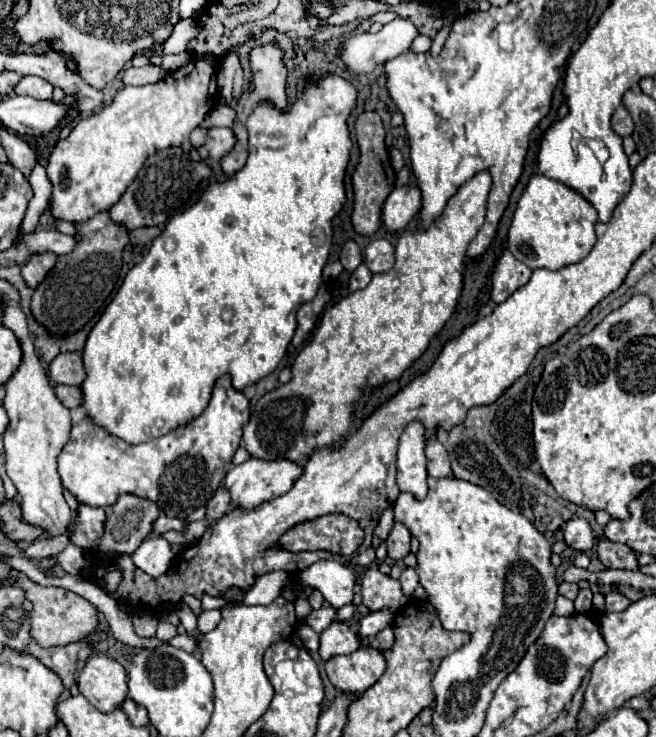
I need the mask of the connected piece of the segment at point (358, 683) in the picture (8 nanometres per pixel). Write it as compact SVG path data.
M369 646L347 656L333 656L333 660L325 662L331 684L341 692L365 692L383 676L385 668L385 656Z

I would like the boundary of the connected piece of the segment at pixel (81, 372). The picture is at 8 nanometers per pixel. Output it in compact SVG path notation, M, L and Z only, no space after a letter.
M67 352L67 354L59 354L49 368L49 376L57 382L57 384L69 384L69 386L81 386L83 380L87 378L81 354L77 352Z

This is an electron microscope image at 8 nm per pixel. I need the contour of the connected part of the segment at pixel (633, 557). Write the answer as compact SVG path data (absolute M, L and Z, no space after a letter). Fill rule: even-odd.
M601 540L597 544L597 554L605 568L621 568L621 570L637 570L639 568L637 554L625 544Z

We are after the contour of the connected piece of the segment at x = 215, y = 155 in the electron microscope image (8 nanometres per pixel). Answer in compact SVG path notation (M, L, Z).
M211 128L205 138L205 148L213 160L221 160L229 148L233 148L233 130L231 128Z

